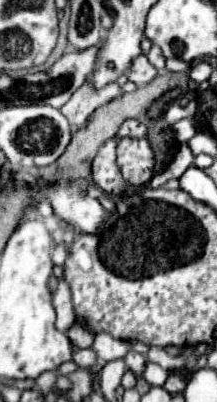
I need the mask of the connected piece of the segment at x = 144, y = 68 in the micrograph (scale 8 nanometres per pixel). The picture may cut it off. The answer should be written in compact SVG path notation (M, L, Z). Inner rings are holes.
M143 53L135 57L135 61L131 61L127 71L127 79L135 85L147 85L147 81L151 81L155 75L157 75L157 69L147 61Z

